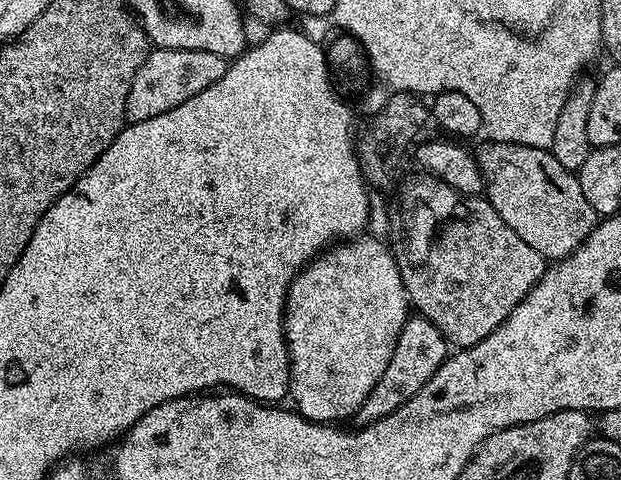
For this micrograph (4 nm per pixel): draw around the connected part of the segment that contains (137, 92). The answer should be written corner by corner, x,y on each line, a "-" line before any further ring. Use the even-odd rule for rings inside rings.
152,49
139,71
131,78
127,122
149,120
153,116
161,116
161,112
169,112
169,108
177,108
177,104
185,104
189,96
197,96
197,92
209,88
209,84
221,80
228,65
228,59
213,52

